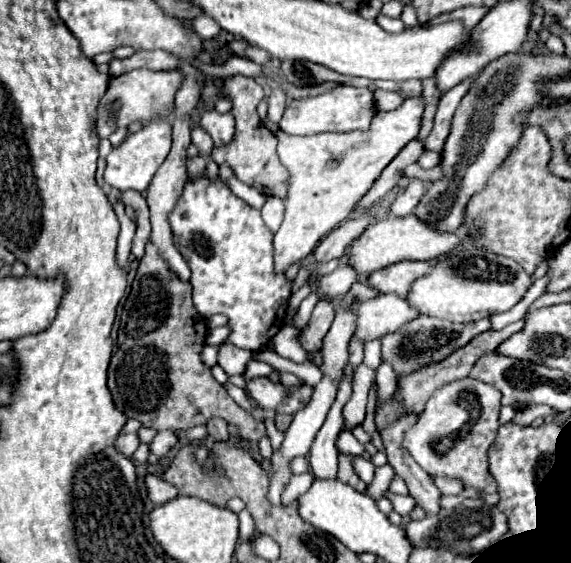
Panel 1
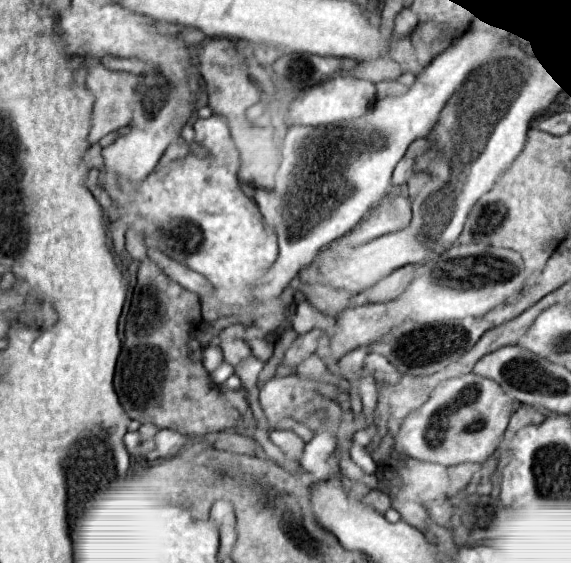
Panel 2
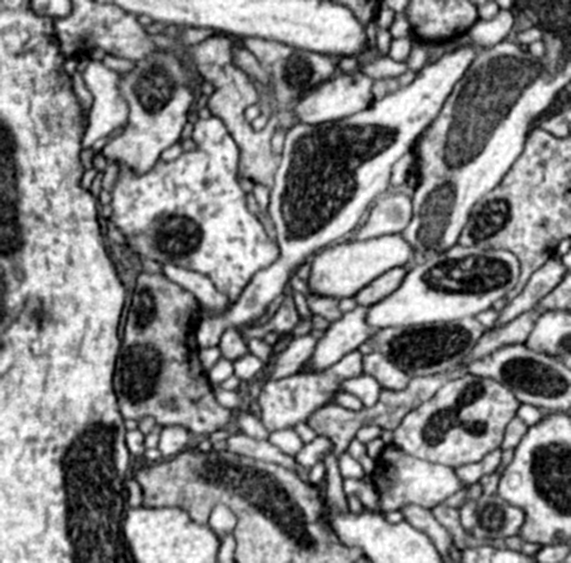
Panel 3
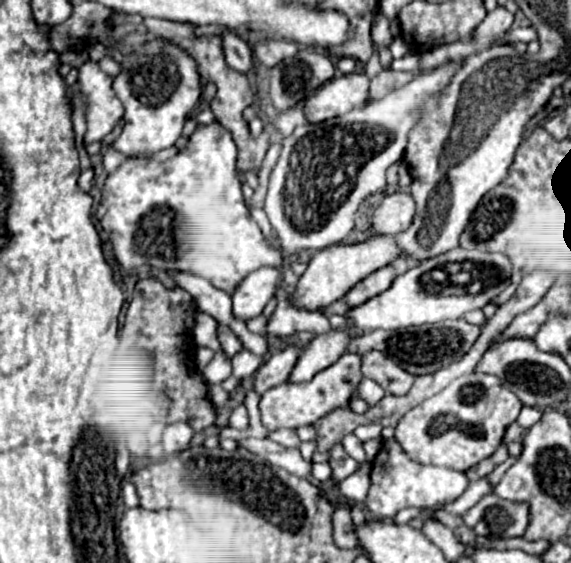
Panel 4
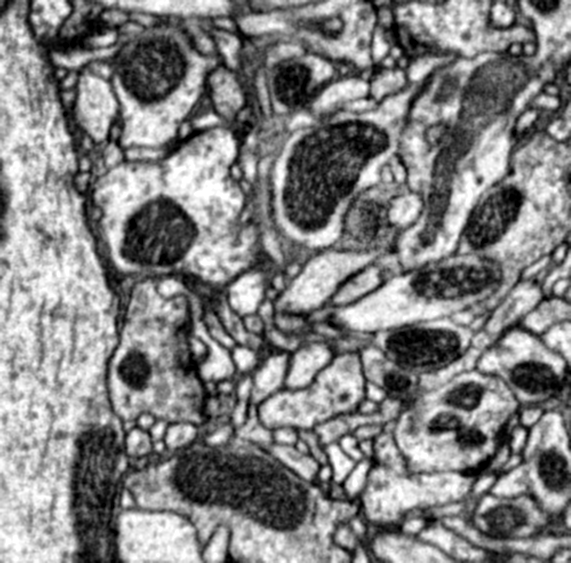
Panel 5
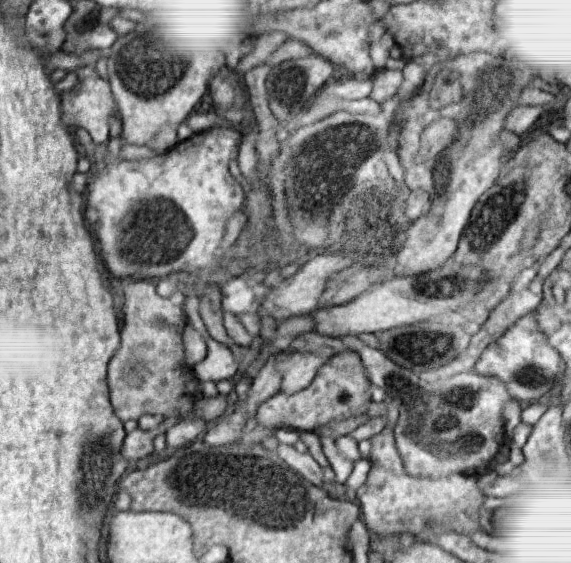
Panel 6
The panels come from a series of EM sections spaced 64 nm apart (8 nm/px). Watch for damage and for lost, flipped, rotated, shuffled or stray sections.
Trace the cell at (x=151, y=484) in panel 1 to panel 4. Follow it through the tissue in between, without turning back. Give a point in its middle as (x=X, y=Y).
(x=130, y=494)

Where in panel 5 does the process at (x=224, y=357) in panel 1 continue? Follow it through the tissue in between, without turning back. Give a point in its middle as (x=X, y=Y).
(x=218, y=332)

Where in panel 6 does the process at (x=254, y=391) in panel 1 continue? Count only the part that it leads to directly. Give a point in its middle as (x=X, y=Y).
(x=341, y=390)

